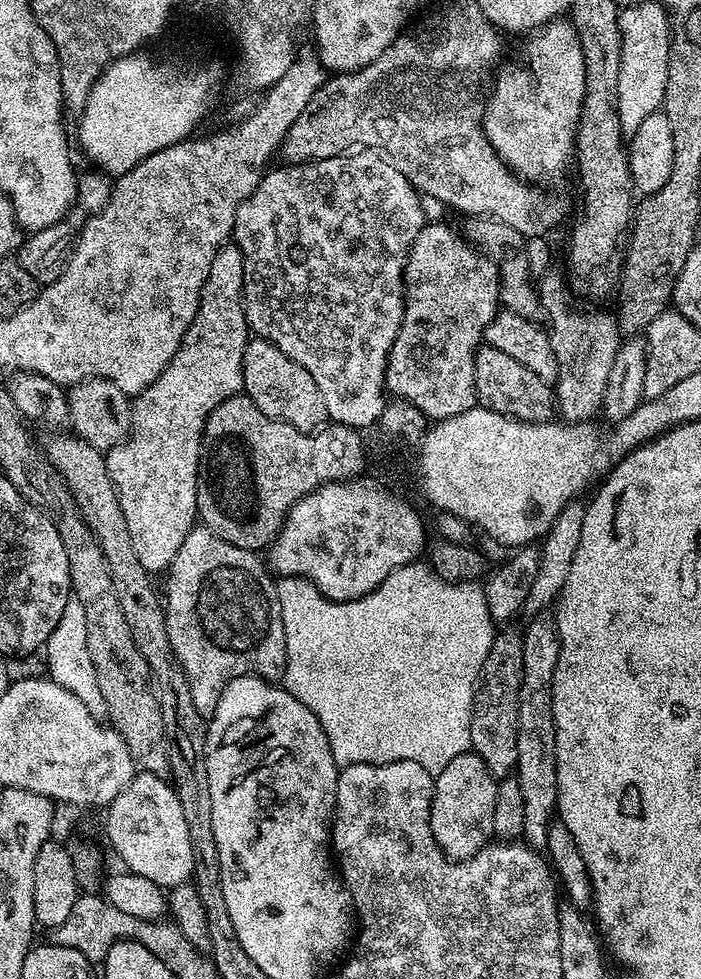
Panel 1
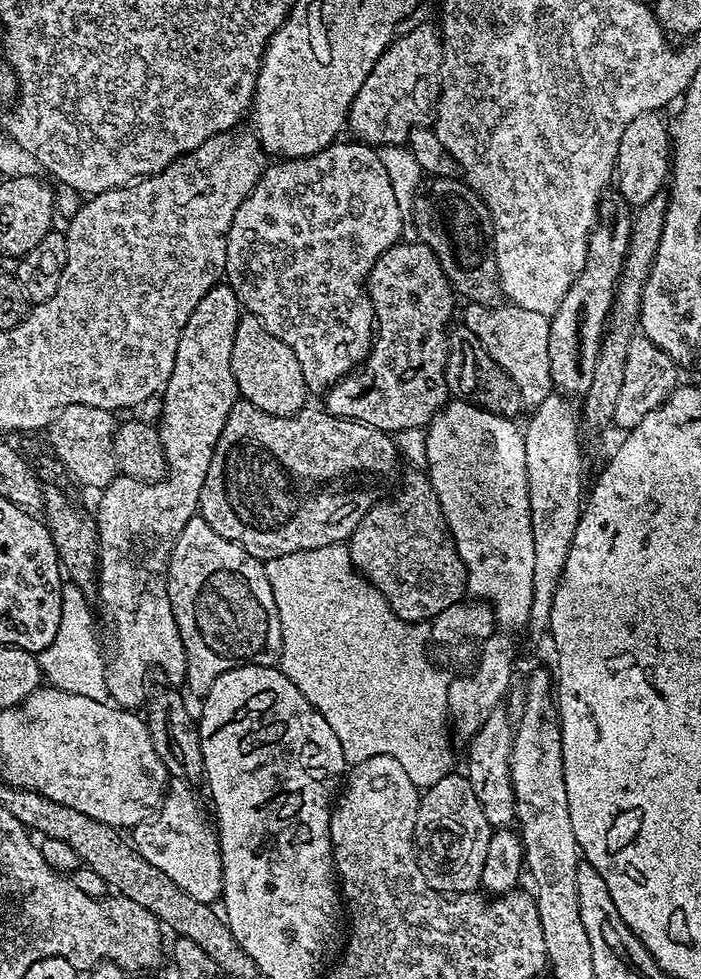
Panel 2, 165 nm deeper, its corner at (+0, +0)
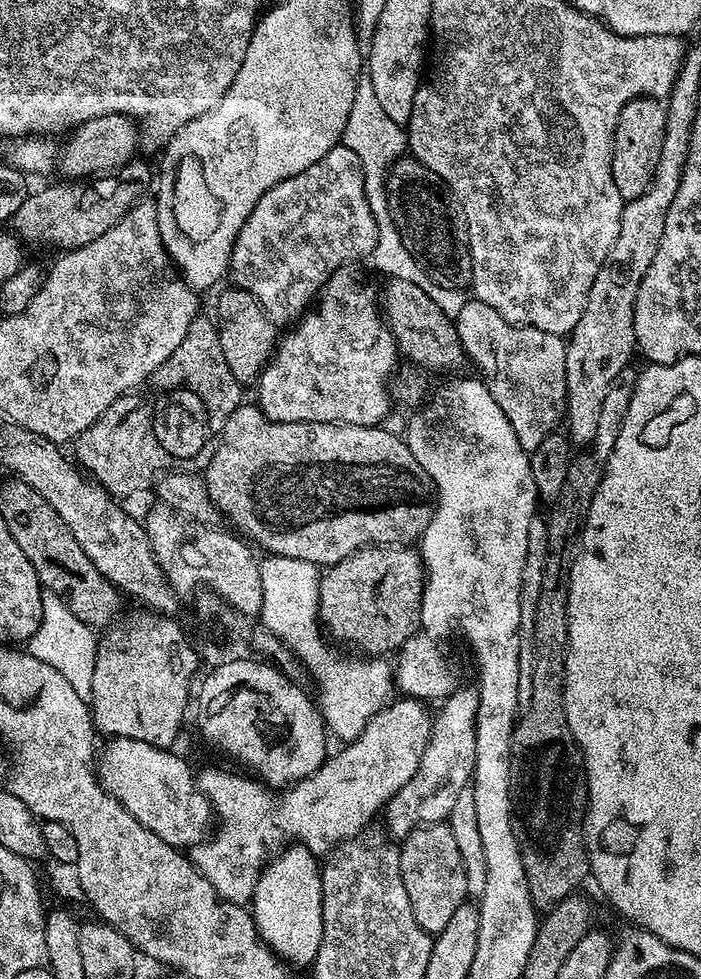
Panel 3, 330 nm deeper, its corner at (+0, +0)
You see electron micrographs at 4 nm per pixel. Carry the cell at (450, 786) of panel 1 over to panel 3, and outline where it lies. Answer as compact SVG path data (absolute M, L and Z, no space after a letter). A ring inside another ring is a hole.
M441 822L421 824L409 836L403 837L401 844L404 845L398 848L400 877L406 886L414 918L418 926L429 934L438 933L446 922L450 922L454 910L458 910L468 896L466 870L462 864L462 854L458 852L458 842L454 842L454 834L447 823Z

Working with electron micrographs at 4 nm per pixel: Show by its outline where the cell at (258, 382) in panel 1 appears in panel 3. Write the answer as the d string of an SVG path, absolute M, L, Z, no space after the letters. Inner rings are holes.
M228 286L228 289L217 298L216 316L220 329L222 354L226 358L226 366L230 366L230 374L234 374L234 378L242 386L251 385L259 377L262 369L268 365L273 352L276 351L277 325L272 323L266 310L262 310L254 294L235 286Z

